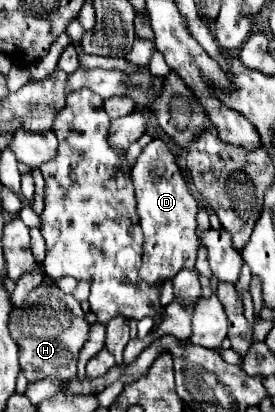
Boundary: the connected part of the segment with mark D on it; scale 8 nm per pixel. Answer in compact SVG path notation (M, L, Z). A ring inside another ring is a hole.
M152 140L142 150L136 166L132 168L132 182L136 190L140 228L144 232L144 264L140 268L140 278L148 284L164 284L184 268L194 270L200 246L196 236L198 202L190 194L188 184L164 140Z

